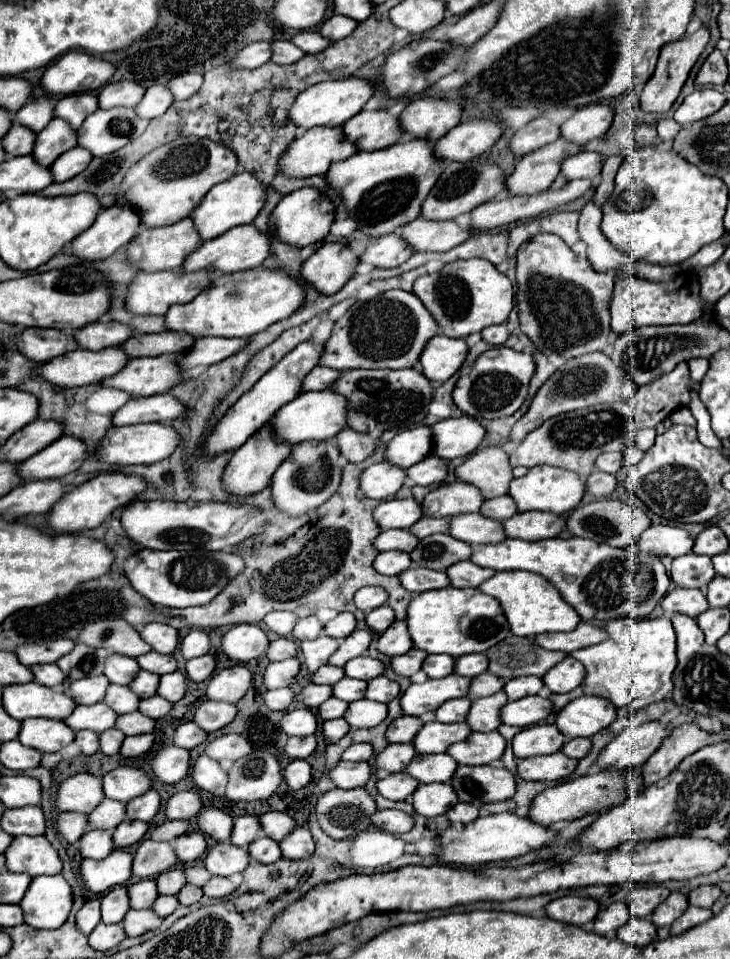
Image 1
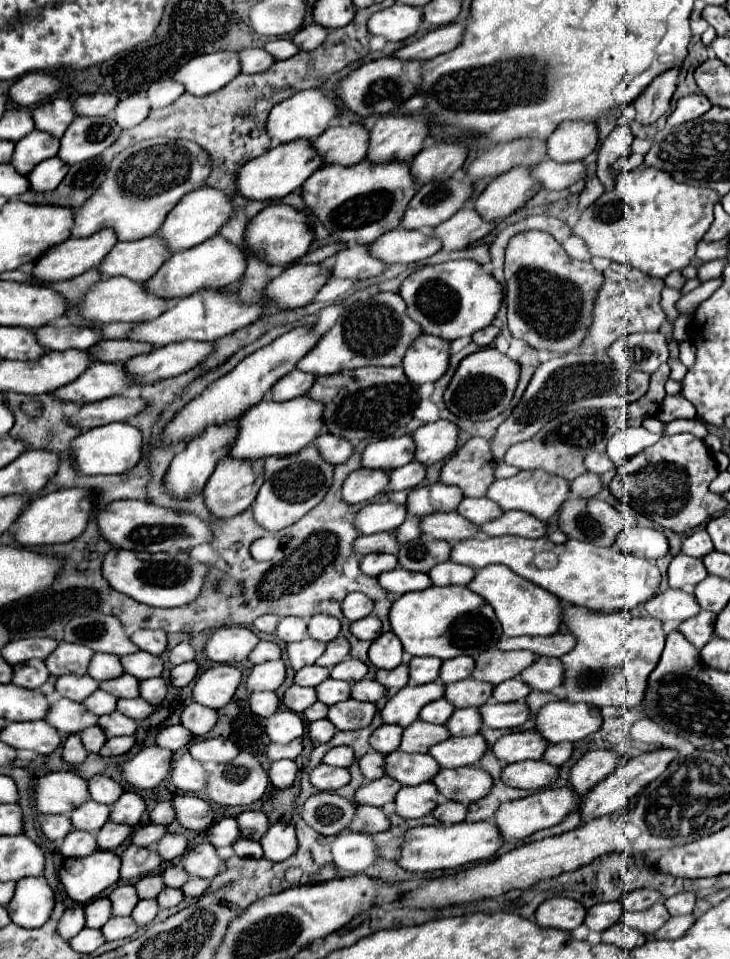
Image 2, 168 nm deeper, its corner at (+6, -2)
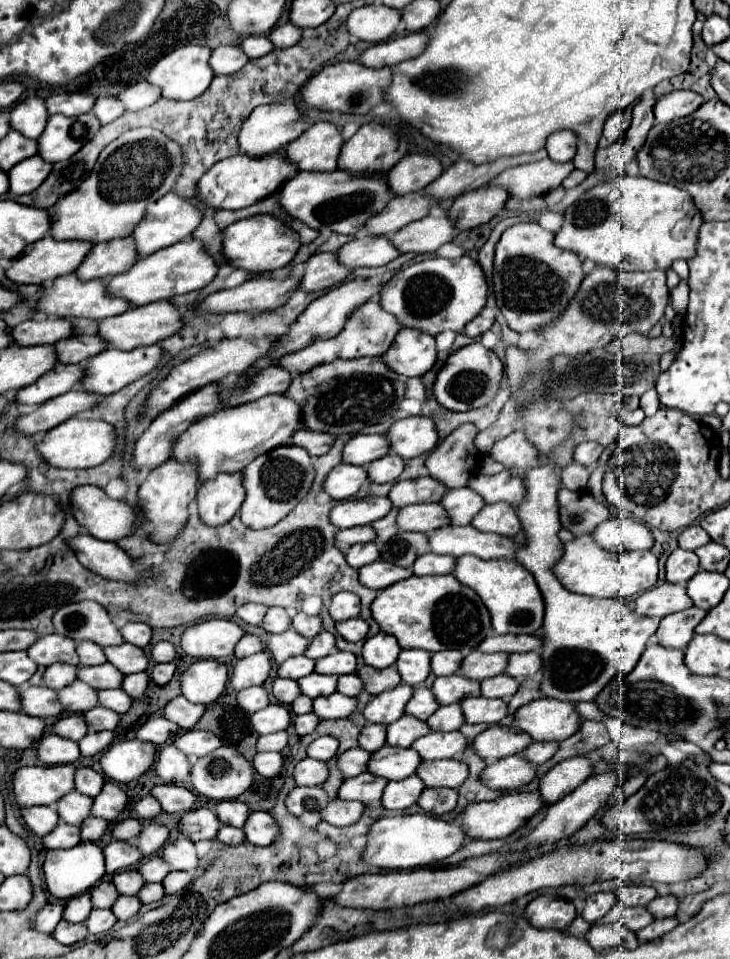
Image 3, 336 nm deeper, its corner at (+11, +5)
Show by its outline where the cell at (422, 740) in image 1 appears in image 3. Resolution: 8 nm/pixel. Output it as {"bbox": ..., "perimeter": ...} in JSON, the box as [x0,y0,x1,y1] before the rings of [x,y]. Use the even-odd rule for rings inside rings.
{"bbox":[386,715,430,747],"perimeter":[[[402,715],[398,721],[390,723],[386,727],[386,743],[392,747],[410,747],[418,737],[424,737],[426,733],[430,733],[430,727],[412,717],[412,715]]]}

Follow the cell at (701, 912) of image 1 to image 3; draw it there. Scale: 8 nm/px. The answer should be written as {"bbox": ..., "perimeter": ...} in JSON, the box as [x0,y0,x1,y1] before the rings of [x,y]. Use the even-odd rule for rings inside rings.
{"bbox":[636,917,678,943],"perimeter":[[[676,917],[658,919],[658,921],[650,923],[648,927],[644,927],[644,929],[640,929],[640,931],[636,931],[636,937],[638,937],[638,941],[640,941],[640,943],[648,943],[648,941],[654,941],[654,939],[658,939],[658,937],[666,935],[666,933],[668,933],[668,931],[672,931],[676,925],[678,925]]]}

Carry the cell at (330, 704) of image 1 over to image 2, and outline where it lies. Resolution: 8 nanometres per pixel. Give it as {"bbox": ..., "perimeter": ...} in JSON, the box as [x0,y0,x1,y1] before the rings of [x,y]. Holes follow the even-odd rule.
{"bbox":[305,702,329,722],"perimeter":[[[315,702],[311,708],[307,708],[305,718],[307,718],[309,722],[315,722],[315,720],[321,720],[321,718],[327,718],[327,712],[329,712],[329,706],[327,706],[327,704]]]}

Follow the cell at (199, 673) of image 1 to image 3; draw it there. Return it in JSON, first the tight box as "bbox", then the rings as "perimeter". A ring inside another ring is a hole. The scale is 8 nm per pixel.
{"bbox":[152,663,176,685],"perimeter":[[[160,663],[160,665],[154,665],[154,669],[152,669],[152,681],[154,681],[156,685],[166,685],[166,683],[172,679],[174,671],[176,671],[174,663]]]}

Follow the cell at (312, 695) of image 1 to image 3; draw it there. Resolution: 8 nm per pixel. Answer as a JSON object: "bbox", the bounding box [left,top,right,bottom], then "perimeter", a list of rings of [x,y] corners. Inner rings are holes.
{"bbox":[272,679,300,705],"perimeter":[[[276,679],[274,687],[272,687],[272,695],[280,703],[290,705],[300,695],[300,687],[298,687],[298,683],[294,679]]]}

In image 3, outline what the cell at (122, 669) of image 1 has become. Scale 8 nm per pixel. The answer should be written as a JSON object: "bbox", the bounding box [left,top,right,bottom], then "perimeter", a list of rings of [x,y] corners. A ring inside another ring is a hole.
{"bbox":[78,641,106,665],"perimeter":[[[90,641],[78,643],[78,657],[80,657],[80,665],[102,665],[102,663],[106,663],[102,647],[94,645]]]}

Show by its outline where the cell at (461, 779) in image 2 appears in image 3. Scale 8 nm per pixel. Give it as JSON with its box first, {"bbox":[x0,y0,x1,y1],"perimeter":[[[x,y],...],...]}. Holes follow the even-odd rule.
{"bbox":[416,759,468,787],"perimeter":[[[456,759],[440,761],[422,761],[416,769],[416,775],[424,781],[426,787],[460,787],[468,777],[468,767]]]}

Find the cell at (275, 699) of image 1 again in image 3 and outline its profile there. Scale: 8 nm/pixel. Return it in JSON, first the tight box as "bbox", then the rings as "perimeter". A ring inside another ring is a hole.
{"bbox":[238,687,268,713],"perimeter":[[[248,687],[238,691],[238,705],[242,705],[242,709],[246,709],[246,713],[254,713],[260,711],[268,705],[268,693],[264,691],[264,687]]]}

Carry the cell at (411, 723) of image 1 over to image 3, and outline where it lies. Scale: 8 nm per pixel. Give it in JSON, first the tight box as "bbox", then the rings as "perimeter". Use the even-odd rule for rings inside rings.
{"bbox":[358,725,386,753],"perimeter":[[[366,725],[366,729],[362,729],[362,733],[358,735],[358,747],[368,753],[378,751],[384,743],[386,743],[386,727],[384,725]]]}

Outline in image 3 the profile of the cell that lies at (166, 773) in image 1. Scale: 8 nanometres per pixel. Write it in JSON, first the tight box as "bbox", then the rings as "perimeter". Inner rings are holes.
{"bbox":[100,739,156,783],"perimeter":[[[130,739],[112,743],[100,757],[100,767],[104,775],[118,783],[128,783],[138,779],[154,763],[156,745]]]}

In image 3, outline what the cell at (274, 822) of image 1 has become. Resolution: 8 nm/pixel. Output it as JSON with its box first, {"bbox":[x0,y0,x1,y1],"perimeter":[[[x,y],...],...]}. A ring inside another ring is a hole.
{"bbox":[216,801,250,827],"perimeter":[[[220,801],[216,805],[216,815],[222,825],[242,827],[246,823],[246,817],[250,813],[250,807],[240,801]]]}

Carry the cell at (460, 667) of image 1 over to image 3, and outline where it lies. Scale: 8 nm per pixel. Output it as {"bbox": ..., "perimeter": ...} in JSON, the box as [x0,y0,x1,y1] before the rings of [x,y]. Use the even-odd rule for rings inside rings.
{"bbox":[432,651,462,677],"perimeter":[[[442,651],[434,653],[432,657],[432,671],[436,677],[440,675],[454,675],[460,669],[462,663],[462,653],[460,651]]]}

